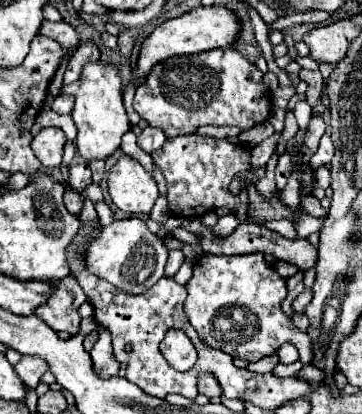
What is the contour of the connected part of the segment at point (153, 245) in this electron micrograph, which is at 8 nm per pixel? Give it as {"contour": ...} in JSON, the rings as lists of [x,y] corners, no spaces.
{"contour":[[[125,218],[125,220],[115,220],[107,226],[101,226],[99,230],[99,236],[89,244],[89,250],[87,250],[87,258],[85,258],[85,266],[91,274],[111,282],[113,286],[117,288],[123,288],[131,294],[141,294],[145,290],[149,290],[153,284],[157,284],[159,278],[163,278],[163,268],[165,268],[165,262],[167,262],[167,248],[163,246],[163,238],[157,238],[149,228],[147,224],[141,220],[141,218]]]}

